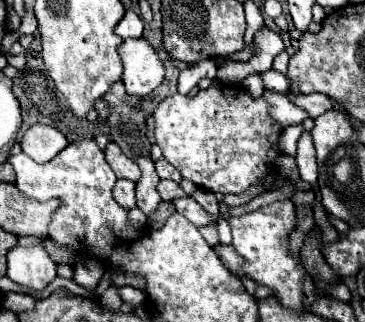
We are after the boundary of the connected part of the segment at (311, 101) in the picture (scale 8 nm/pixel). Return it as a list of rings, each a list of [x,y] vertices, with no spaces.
[[[288,93],[288,95],[290,95],[290,99],[292,99],[298,107],[306,109],[308,115],[322,115],[324,111],[334,109],[332,99],[328,99],[328,97],[320,95],[320,93],[312,93],[312,95],[292,95],[292,93]]]

